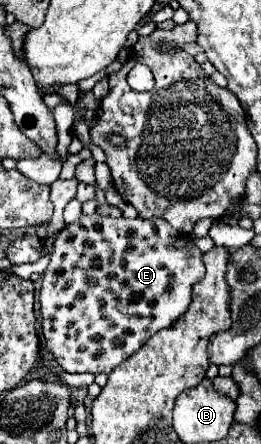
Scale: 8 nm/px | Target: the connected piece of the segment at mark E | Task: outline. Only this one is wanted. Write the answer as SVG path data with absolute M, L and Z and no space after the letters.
M82 214L74 224L68 224L58 234L58 238L54 242L54 254L50 258L50 264L42 274L42 290L40 290L42 324L40 326L42 326L44 346L54 354L56 362L62 366L64 372L92 372L92 374L104 372L104 374L110 374L112 368L116 368L128 356L132 356L152 334L156 334L162 328L168 328L178 316L182 316L182 312L186 312L186 308L190 304L190 288L192 288L192 284L196 284L202 278L202 272L204 272L202 252L190 242L188 236L170 228L170 224L166 224L166 220L160 220L160 218L126 220L126 218L106 218L106 216L98 216L98 214L92 214L92 216Z

